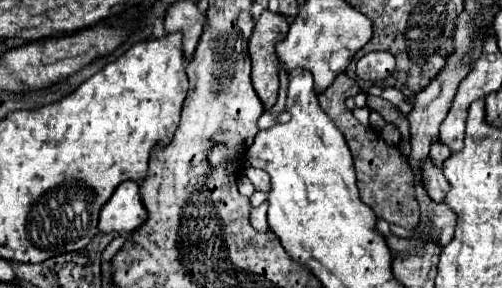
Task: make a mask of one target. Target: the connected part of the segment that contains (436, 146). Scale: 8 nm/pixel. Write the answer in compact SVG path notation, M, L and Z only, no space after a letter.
M439 139L431 143L431 159L433 159L433 163L435 163L437 167L441 167L443 159L445 159L449 153L451 153L451 149L447 149L447 145L441 143Z

